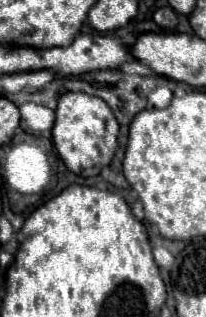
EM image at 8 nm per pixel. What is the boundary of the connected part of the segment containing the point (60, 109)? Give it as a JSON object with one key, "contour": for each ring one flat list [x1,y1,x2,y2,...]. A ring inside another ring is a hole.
{"contour":[[65,92,59,98,57,106,57,120,53,126,53,142,55,150,63,158,65,166,83,176,97,176,101,168,109,166,109,162,115,156,115,150,119,146,119,124,113,116,113,110,97,96,85,94,85,92]]}

